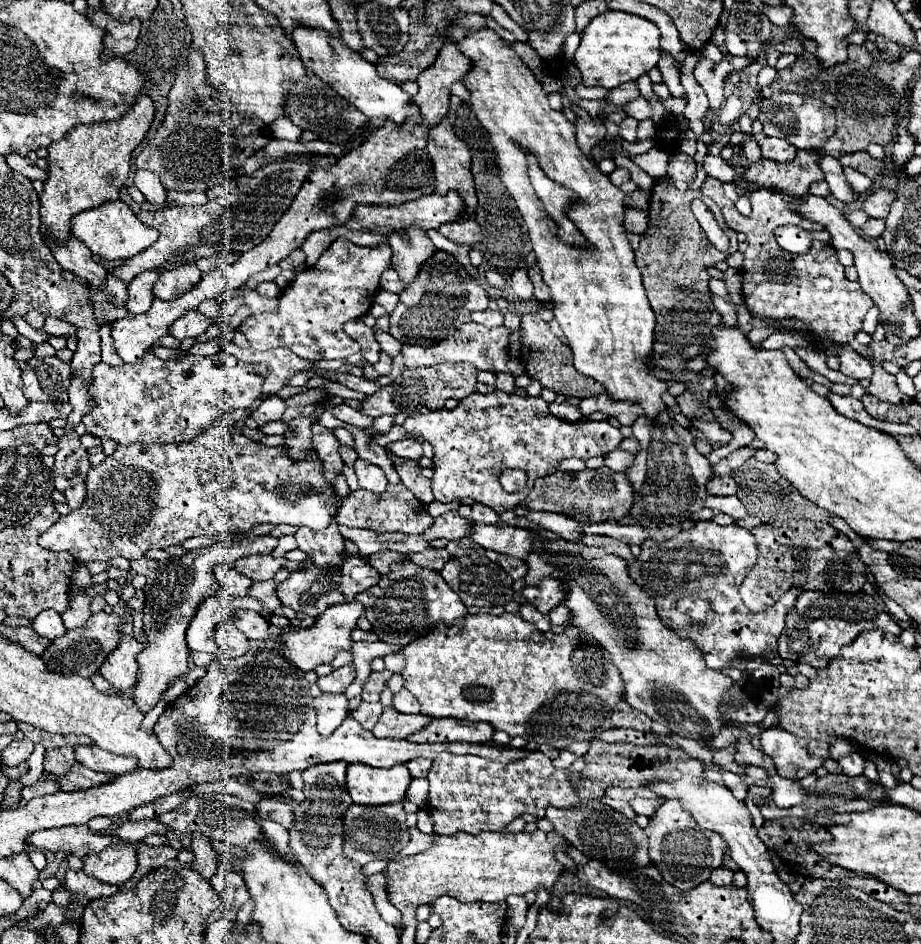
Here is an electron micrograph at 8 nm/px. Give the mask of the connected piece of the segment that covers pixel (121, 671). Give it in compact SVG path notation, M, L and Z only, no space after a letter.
M120 633L118 647L114 649L112 655L108 655L104 665L100 667L102 677L118 691L132 689L138 677L136 657L140 651L142 651L142 645L134 637Z

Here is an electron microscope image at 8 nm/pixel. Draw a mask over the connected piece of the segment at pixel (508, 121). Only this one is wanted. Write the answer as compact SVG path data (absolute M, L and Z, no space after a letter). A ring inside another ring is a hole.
M486 27L468 31L464 39L458 41L458 49L472 61L470 73L462 79L464 87L470 91L470 109L488 133L496 153L494 163L498 167L500 181L514 197L518 211L528 225L542 277L556 303L554 315L574 353L576 371L600 381L612 399L638 403L646 411L646 415L632 425L634 437L640 441L642 449L636 453L634 467L626 471L636 489L634 511L630 515L644 517L638 519L642 527L652 525L654 517L662 517L662 523L676 525L680 523L678 517L686 517L688 513L704 507L706 483L710 477L732 473L750 459L756 449L736 449L710 469L708 459L702 457L692 443L692 431L680 427L668 417L664 411L666 405L660 397L666 391L666 383L656 379L646 365L646 357L650 355L654 343L656 321L640 271L634 263L634 249L626 237L624 193L614 187L612 181L600 173L598 165L580 151L574 123L568 121L562 111L550 107L534 73L496 31ZM528 153L538 159L538 165L552 181L574 193L574 203L566 209L568 219L576 223L576 229L586 237L588 247L570 247L558 237L558 225L546 213L530 185Z

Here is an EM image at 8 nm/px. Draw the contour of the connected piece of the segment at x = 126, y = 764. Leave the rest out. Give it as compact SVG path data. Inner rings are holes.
M94 745L88 747L76 747L76 761L88 769L100 771L100 773L112 773L112 775L122 775L122 773L132 773L136 771L136 759L130 755L116 755L104 749L98 749Z

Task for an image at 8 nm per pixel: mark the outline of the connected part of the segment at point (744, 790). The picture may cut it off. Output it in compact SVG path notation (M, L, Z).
M717 769L722 775L723 781L732 791L732 795L738 799L738 801L746 801L746 795L748 795L748 786L743 782L742 778L732 772L726 771L724 769Z

